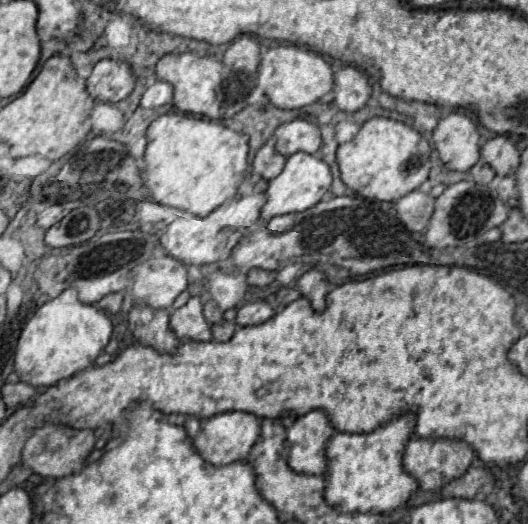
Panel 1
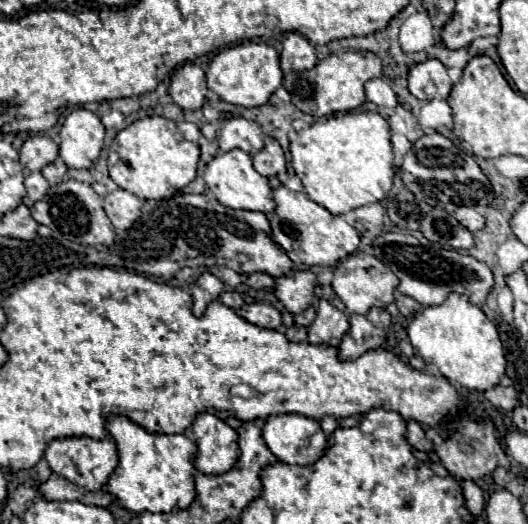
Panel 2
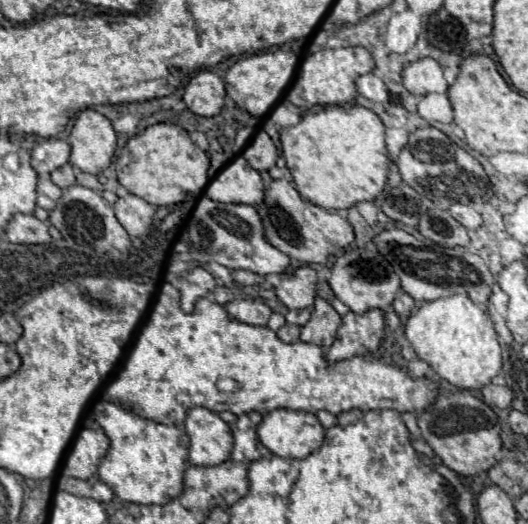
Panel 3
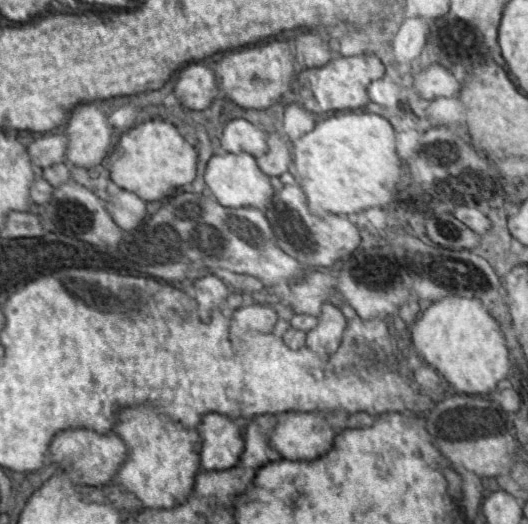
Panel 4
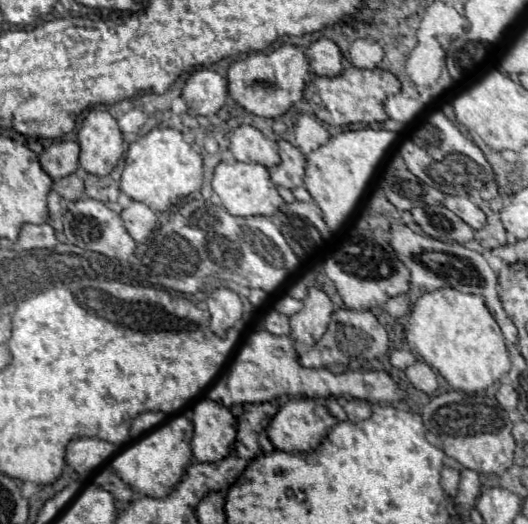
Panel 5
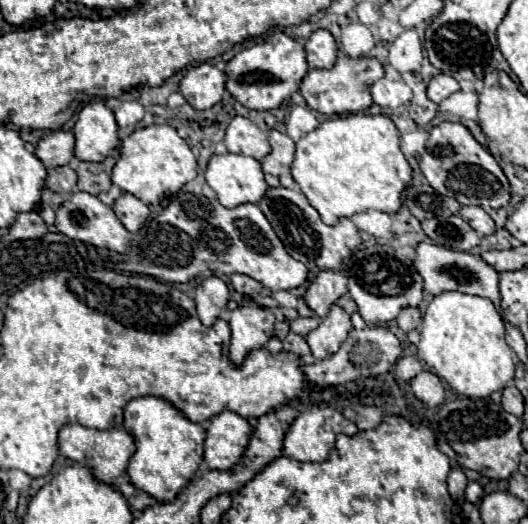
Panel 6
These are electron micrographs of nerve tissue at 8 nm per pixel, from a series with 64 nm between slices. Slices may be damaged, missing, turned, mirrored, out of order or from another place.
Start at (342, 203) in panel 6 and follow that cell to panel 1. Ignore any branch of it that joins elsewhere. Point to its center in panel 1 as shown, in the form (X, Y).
(193, 164)

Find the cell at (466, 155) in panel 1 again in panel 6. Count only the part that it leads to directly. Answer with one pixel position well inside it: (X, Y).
(96, 133)

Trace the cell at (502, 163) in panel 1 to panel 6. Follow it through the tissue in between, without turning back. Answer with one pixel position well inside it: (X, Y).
(55, 150)

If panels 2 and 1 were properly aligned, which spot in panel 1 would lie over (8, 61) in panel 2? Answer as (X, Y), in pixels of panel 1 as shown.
(527, 63)

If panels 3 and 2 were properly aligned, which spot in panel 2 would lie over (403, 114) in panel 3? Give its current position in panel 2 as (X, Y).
(411, 118)

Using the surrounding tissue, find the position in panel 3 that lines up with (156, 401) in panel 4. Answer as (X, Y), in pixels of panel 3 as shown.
(141, 392)

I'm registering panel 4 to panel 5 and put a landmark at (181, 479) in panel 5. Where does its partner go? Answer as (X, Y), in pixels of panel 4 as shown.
(190, 488)

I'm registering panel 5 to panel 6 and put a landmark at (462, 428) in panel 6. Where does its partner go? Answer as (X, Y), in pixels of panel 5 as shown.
(458, 424)

